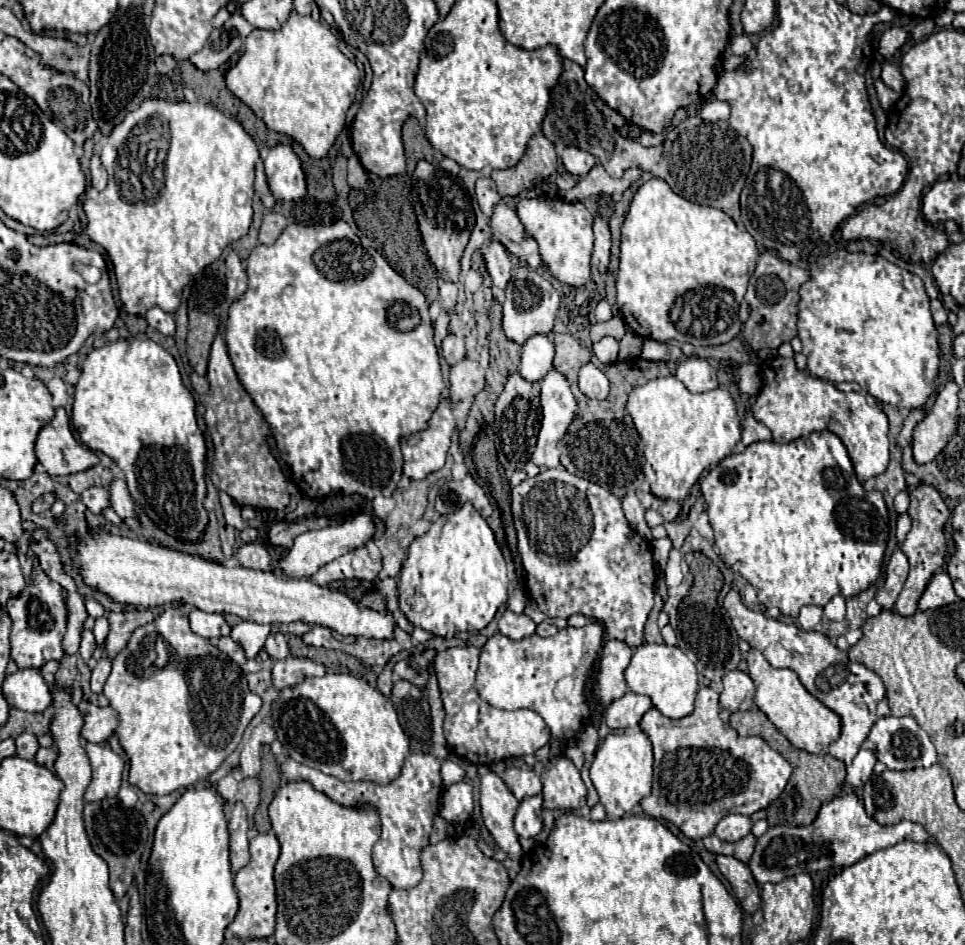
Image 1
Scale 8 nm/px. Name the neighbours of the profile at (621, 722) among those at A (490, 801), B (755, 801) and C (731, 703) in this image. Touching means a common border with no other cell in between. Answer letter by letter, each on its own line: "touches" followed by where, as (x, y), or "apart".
A: apart
B: touches (642, 716)
C: apart

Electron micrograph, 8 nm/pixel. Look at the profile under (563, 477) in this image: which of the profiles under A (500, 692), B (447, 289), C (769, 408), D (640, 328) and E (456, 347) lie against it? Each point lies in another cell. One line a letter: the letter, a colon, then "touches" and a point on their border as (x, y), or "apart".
A: touches (602, 625)
B: apart
C: apart
D: apart
E: apart

